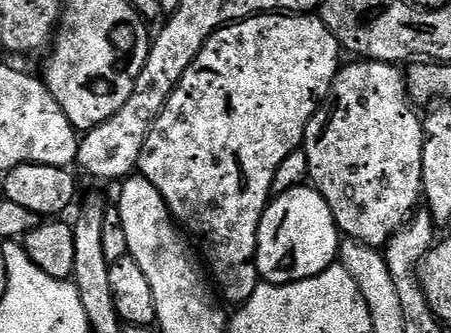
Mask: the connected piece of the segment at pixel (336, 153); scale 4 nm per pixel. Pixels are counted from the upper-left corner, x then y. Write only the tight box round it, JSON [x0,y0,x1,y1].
[304,58,423,250]

